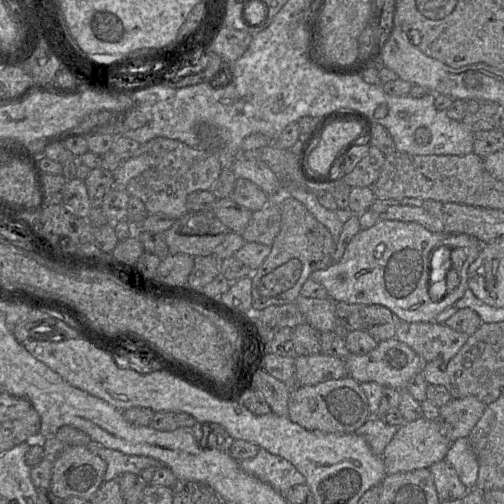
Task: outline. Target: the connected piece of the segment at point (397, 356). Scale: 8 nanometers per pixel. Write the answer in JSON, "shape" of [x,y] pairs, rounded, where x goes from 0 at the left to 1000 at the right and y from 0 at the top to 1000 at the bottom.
{"shape":[[[784,669],[750,679],[748,687],[728,702],[694,700],[685,710],[685,720],[690,746],[712,760],[746,758],[758,768],[780,768],[792,774],[804,774],[812,756],[837,738],[841,724],[835,708],[819,692]]]}

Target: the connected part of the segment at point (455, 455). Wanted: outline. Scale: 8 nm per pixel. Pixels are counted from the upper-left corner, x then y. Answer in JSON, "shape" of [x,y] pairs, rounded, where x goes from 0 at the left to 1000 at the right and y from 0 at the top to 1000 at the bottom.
{"shape":[[[927,867],[909,869],[895,879],[883,913],[905,933],[929,970],[944,970],[948,913]]]}

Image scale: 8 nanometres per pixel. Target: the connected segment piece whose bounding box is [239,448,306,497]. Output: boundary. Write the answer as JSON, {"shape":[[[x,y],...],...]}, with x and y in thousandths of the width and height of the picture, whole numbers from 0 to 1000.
{"shape":[[[522,889],[506,907],[474,919],[484,937],[538,962],[562,986],[581,964],[607,958],[601,940],[577,917]]]}

